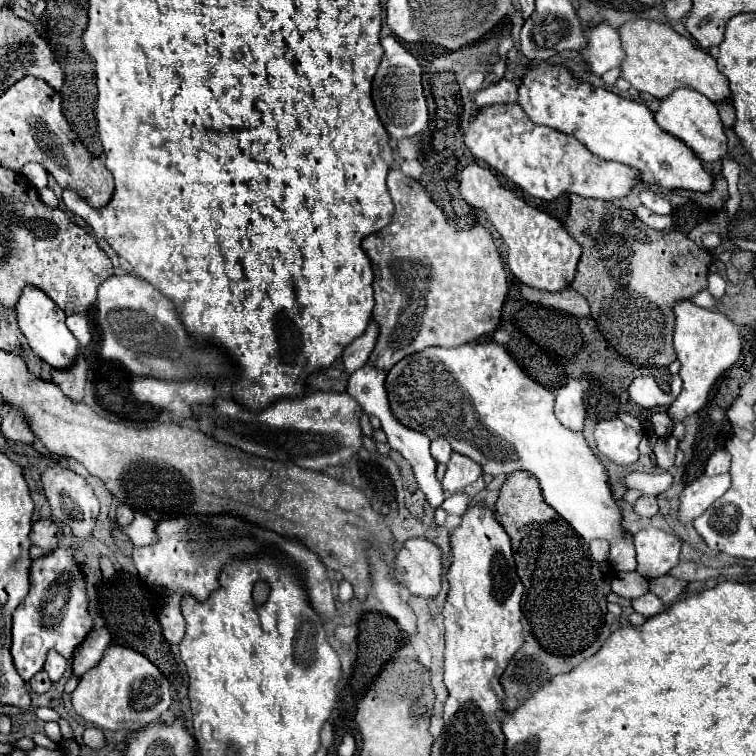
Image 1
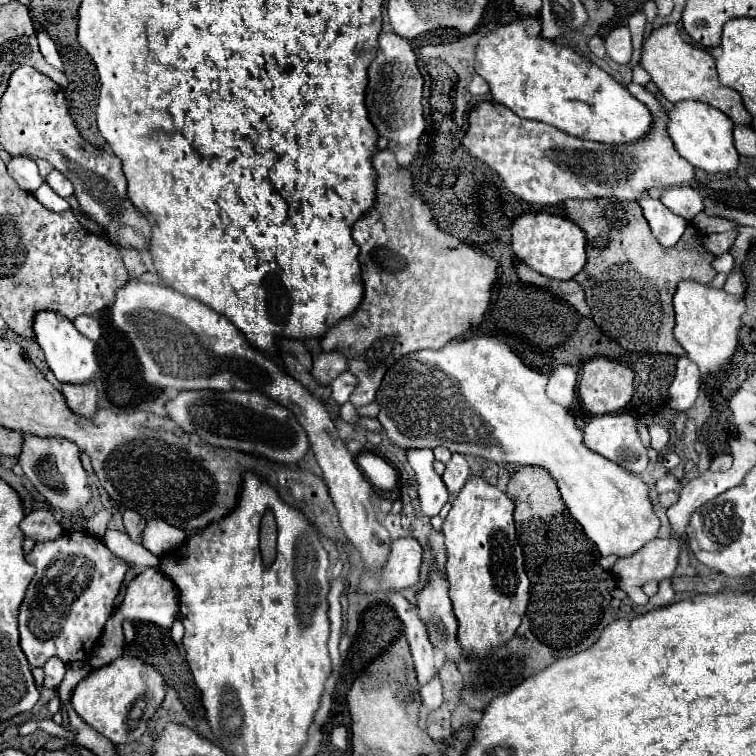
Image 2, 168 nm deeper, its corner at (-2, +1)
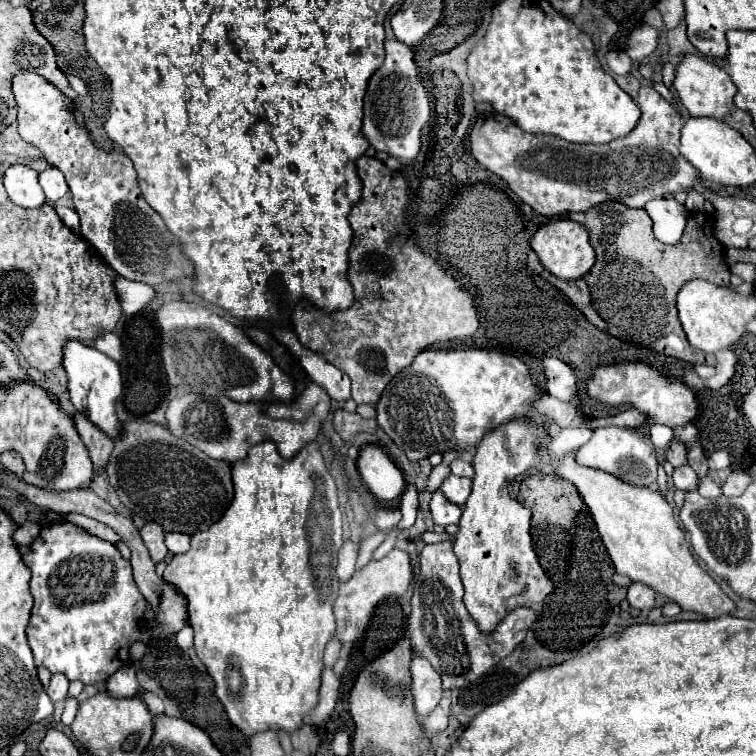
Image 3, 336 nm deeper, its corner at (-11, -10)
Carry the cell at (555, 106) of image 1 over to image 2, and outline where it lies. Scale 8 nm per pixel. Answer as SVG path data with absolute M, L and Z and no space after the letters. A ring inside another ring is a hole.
M517 14L517 18L511 24L495 26L489 34L485 34L479 40L475 48L473 68L489 82L491 96L495 102L505 104L521 118L547 122L563 130L565 134L583 138L583 140L595 140L605 144L625 144L645 136L653 122L651 112L647 112L647 108L637 98L633 98L625 86L621 86L597 64L593 64L585 56L579 56L575 50L557 44L555 40L547 40L547 38L543 40L539 16Z

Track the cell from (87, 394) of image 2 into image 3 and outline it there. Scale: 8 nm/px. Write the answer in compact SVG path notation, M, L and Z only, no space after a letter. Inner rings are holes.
M80 411L74 413L74 423L76 423L78 435L82 437L84 445L90 451L90 457L92 457L94 467L96 469L104 469L106 467L106 461L108 461L108 457L112 453L114 441L100 427L96 427L84 413L80 413Z

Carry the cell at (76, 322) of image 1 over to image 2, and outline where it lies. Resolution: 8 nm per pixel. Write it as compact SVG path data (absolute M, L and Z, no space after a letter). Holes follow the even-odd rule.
M79 316L79 318L73 320L73 324L75 324L75 328L77 328L83 336L87 336L89 340L99 340L99 336L101 336L101 326L99 326L99 320L97 320L95 316Z

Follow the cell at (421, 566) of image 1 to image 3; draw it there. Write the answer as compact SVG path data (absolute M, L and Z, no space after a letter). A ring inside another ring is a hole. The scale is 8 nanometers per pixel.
M392 549L384 559L370 561L366 567L358 569L350 581L340 583L340 595L334 603L336 637L342 643L350 643L350 641L358 639L364 633L364 629L374 613L374 607L378 603L382 603L384 599L402 597L410 589L412 579L414 579L414 567L412 567L410 555L402 549Z

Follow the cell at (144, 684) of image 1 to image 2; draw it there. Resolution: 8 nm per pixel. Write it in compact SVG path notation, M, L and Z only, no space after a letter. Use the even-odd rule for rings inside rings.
M121 656L113 664L107 664L83 678L75 686L71 706L87 726L109 738L113 744L129 744L145 734L147 720L157 714L163 696L165 682L155 668L139 658Z

